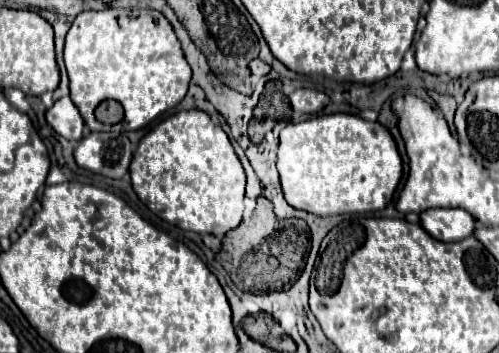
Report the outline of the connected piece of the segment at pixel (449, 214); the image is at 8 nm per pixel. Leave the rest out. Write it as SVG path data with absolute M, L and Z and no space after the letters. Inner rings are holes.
M427 209L421 213L421 227L437 241L459 241L475 231L475 219L463 209Z

